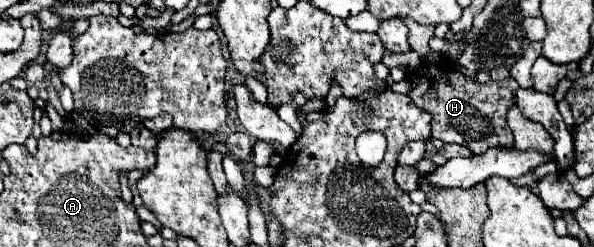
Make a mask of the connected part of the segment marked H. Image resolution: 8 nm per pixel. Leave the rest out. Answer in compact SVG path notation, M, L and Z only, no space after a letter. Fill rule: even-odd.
M403 19L409 27L409 45L411 51L419 53L421 65L413 73L413 83L407 93L411 103L431 113L433 121L433 137L441 139L443 143L457 143L465 145L473 155L483 155L491 147L513 147L513 133L507 125L507 109L513 105L513 91L519 89L513 77L505 81L487 81L479 83L477 79L463 77L455 69L453 63L445 63L445 59L429 47L429 39L435 35L435 25L419 25L417 21ZM495 131L495 133L491 133Z

